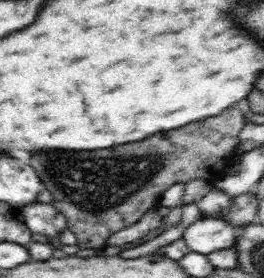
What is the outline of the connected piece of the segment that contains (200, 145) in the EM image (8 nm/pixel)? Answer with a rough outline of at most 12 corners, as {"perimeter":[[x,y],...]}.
{"perimeter":[[239,107],[137,143],[31,153],[79,249],[237,162]]}

